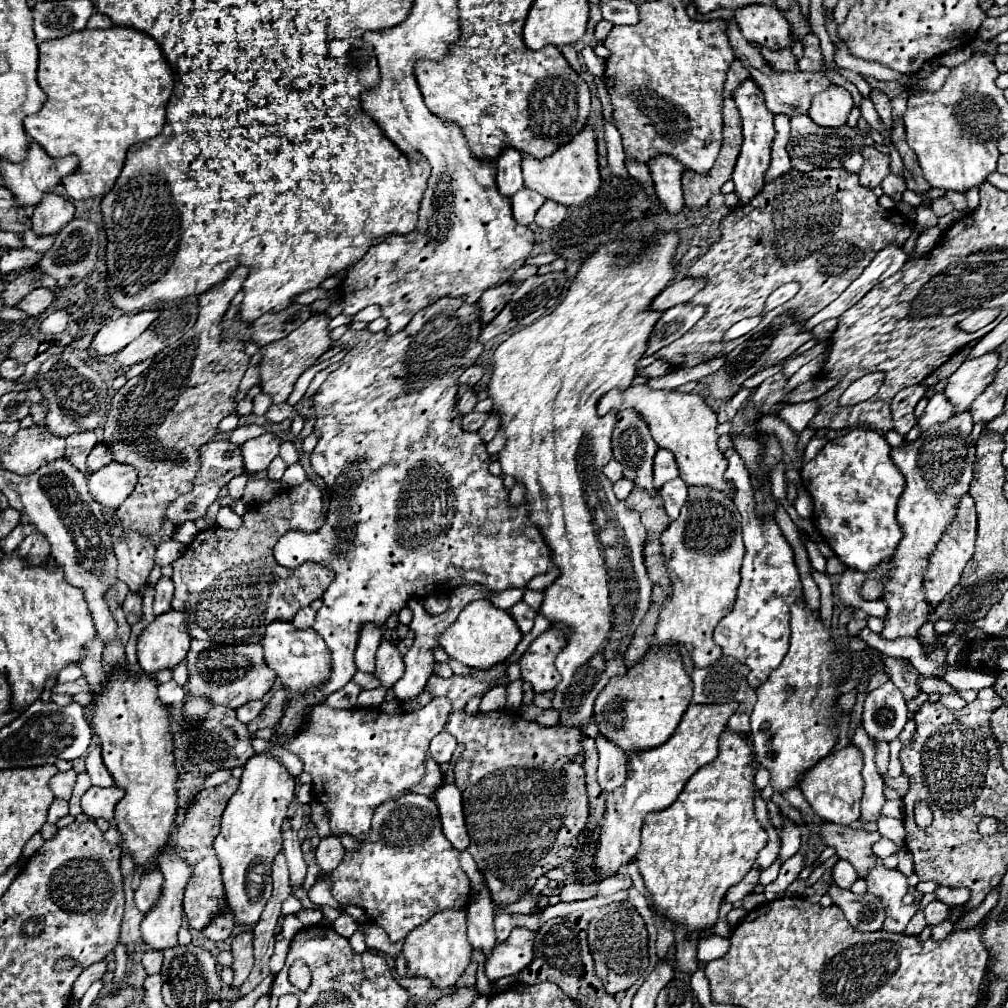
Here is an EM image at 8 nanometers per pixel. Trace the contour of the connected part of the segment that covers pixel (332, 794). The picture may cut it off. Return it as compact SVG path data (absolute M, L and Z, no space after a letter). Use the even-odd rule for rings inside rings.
M445 697L433 699L427 707L417 713L399 713L399 715L385 715L381 709L331 709L325 703L315 705L303 727L295 735L281 735L279 745L287 751L295 753L303 761L303 771L313 777L313 789L317 791L315 797L323 803L329 811L331 819L331 833L341 835L349 833L357 839L365 839L371 815L381 801L395 797L397 793L413 791L429 797L437 785L441 785L441 769L429 757L429 741L441 733L449 713L449 701Z

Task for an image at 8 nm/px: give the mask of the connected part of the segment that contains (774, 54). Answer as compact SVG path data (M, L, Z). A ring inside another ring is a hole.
M755 42L752 43L752 46L761 51L761 55L771 63L771 67L777 73L793 73L793 71L799 69L797 67L797 59L791 53L791 47L789 49L781 49L781 51L771 51L771 49L765 49L763 46L759 47Z

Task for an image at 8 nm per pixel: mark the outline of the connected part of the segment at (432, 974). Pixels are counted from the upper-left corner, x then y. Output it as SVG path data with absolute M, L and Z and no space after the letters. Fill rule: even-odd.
M447 909L445 913L435 913L429 921L419 925L409 933L403 943L403 957L407 961L407 975L421 975L431 979L431 983L439 989L455 987L463 971L471 961L473 947L467 941L467 925L465 925L465 909L453 911Z

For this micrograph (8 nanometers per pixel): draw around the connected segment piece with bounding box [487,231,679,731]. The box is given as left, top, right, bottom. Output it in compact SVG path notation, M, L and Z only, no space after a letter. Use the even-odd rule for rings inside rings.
M669 231L669 233L659 233L655 237L655 243L649 247L649 251L643 249L643 243L635 243L631 247L623 245L621 239L609 243L609 245L603 245L601 249L597 249L597 253L593 253L593 257L589 257L581 271L575 275L565 299L561 301L561 305L557 305L557 309L551 313L551 315L545 315L541 317L539 321L527 325L525 329L513 333L507 341L503 341L495 355L493 355L493 361L491 361L491 379L489 379L489 385L487 385L487 395L489 399L493 401L493 415L499 417L499 429L505 433L505 447L499 451L499 463L501 463L501 471L505 475L511 475L515 477L515 481L519 485L525 487L525 507L527 507L527 515L531 519L531 523L539 529L543 541L547 543L547 547L551 549L551 559L555 563L555 567L559 569L559 577L543 589L543 603L539 607L539 613L549 619L549 621L561 621L569 635L567 635L567 641L565 641L565 647L563 651L557 655L555 659L555 667L557 671L561 673L561 683L553 689L553 709L559 711L559 725L563 727L577 727L577 729L585 729L591 715L593 715L593 703L597 699L597 695L607 687L609 679L615 677L615 675L623 675L627 671L627 665L625 665L625 653L627 653L627 647L631 645L631 639L635 635L635 629L639 627L639 623L643 621L649 605L651 605L651 593L653 593L653 581L649 579L647 575L647 565L645 565L645 557L643 557L643 549L645 549L645 541L647 541L647 531L639 519L639 513L635 509L629 509L625 501L619 501L613 493L613 483L605 477L603 473L603 467L613 459L613 453L611 453L611 431L613 431L613 425L615 425L615 409L609 411L607 415L597 415L597 403L599 399L611 391L613 387L621 387L621 391L625 391L635 373L637 373L637 361L643 357L645 349L647 349L647 339L649 339L649 333L655 325L655 321L661 317L661 313L653 313L649 311L649 301L653 301L653 297L657 293L661 293L661 289L665 289L673 275L675 275L675 265L673 265L673 253L677 249L677 243L679 243L679 235L675 231Z

